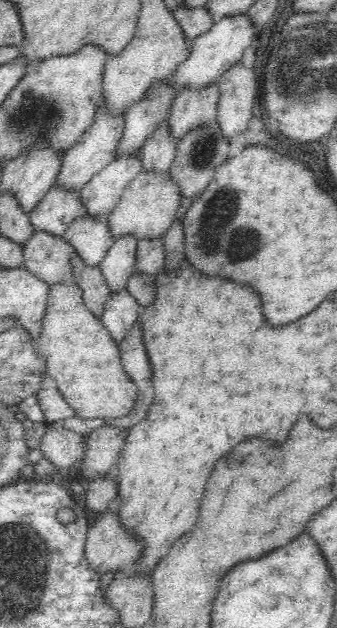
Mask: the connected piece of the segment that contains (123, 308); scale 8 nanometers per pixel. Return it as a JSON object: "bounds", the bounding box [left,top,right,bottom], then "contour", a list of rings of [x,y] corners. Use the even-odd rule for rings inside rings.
{"bounds":[100,288,142,345],"contour":[[[127,288],[111,292],[111,295],[100,318],[112,340],[120,345],[126,334],[134,327],[136,319],[139,319],[142,307]]]}

